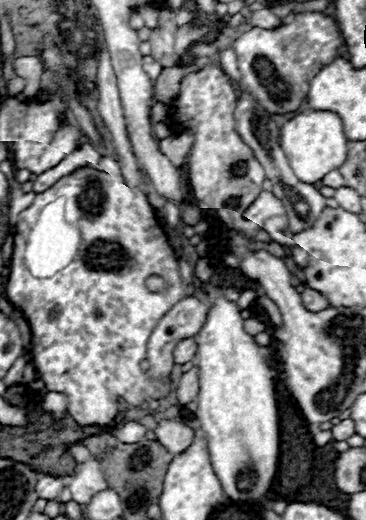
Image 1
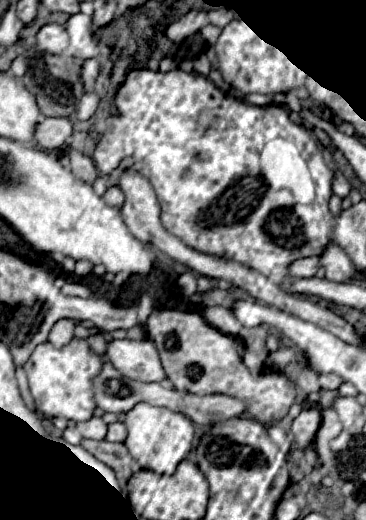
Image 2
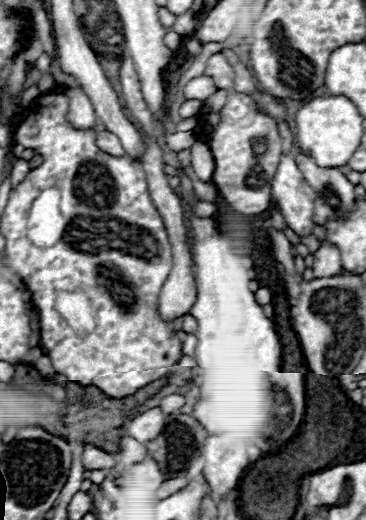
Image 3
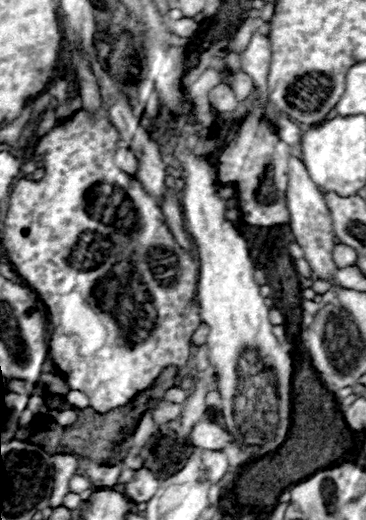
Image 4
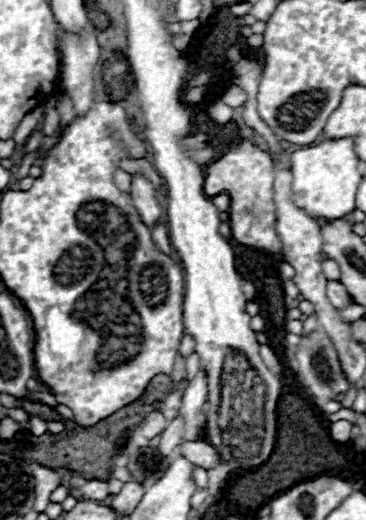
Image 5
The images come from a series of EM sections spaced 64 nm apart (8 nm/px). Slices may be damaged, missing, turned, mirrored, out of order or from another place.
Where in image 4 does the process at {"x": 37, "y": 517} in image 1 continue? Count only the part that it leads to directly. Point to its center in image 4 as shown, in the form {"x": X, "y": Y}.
{"x": 61, "y": 517}

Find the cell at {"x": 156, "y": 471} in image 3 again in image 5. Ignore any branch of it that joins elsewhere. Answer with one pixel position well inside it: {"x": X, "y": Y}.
{"x": 131, "y": 497}

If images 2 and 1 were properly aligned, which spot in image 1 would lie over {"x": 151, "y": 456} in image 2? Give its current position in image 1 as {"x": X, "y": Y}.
{"x": 331, "y": 142}

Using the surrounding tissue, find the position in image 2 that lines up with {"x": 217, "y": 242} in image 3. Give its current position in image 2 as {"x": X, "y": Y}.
{"x": 152, "y": 274}

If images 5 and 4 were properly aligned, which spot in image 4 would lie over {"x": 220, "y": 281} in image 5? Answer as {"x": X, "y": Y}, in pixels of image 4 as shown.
{"x": 232, "y": 266}

